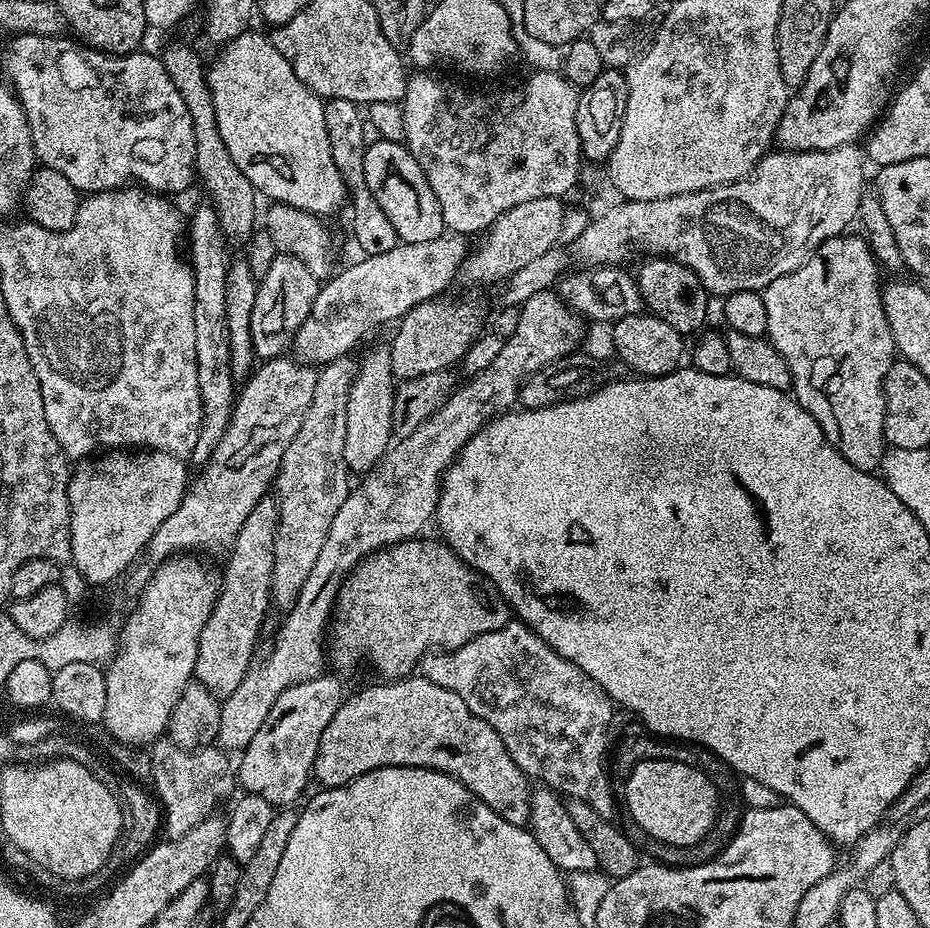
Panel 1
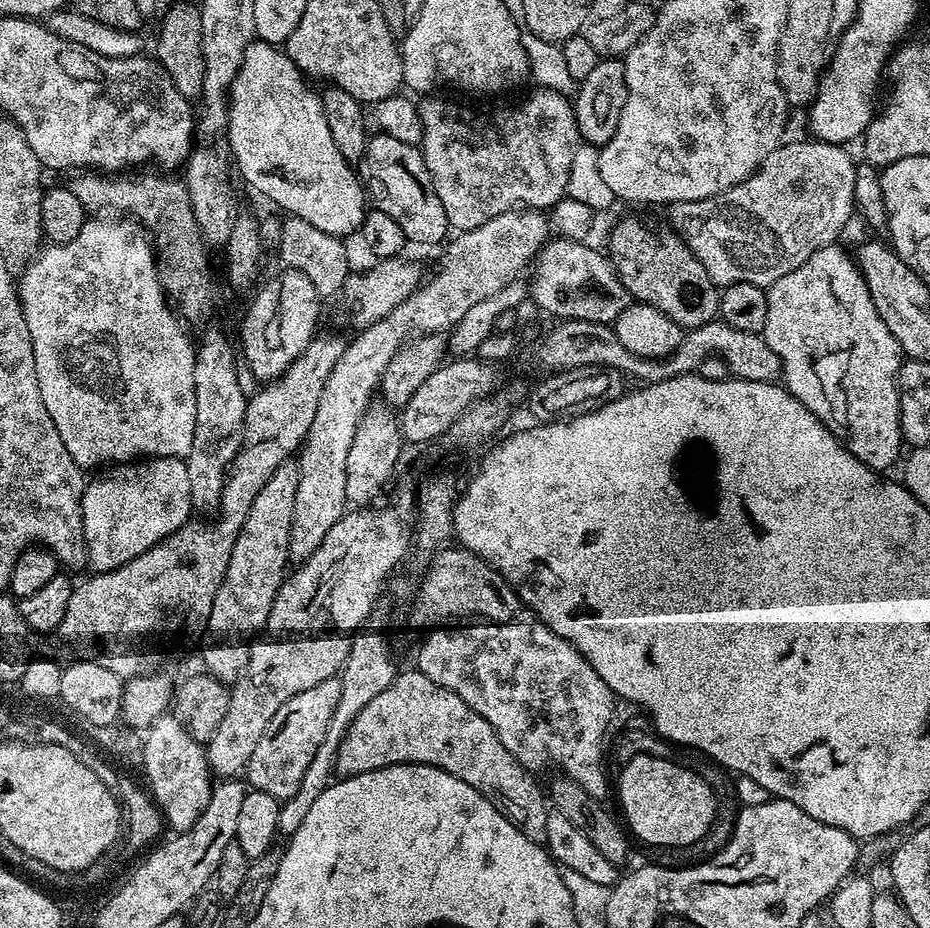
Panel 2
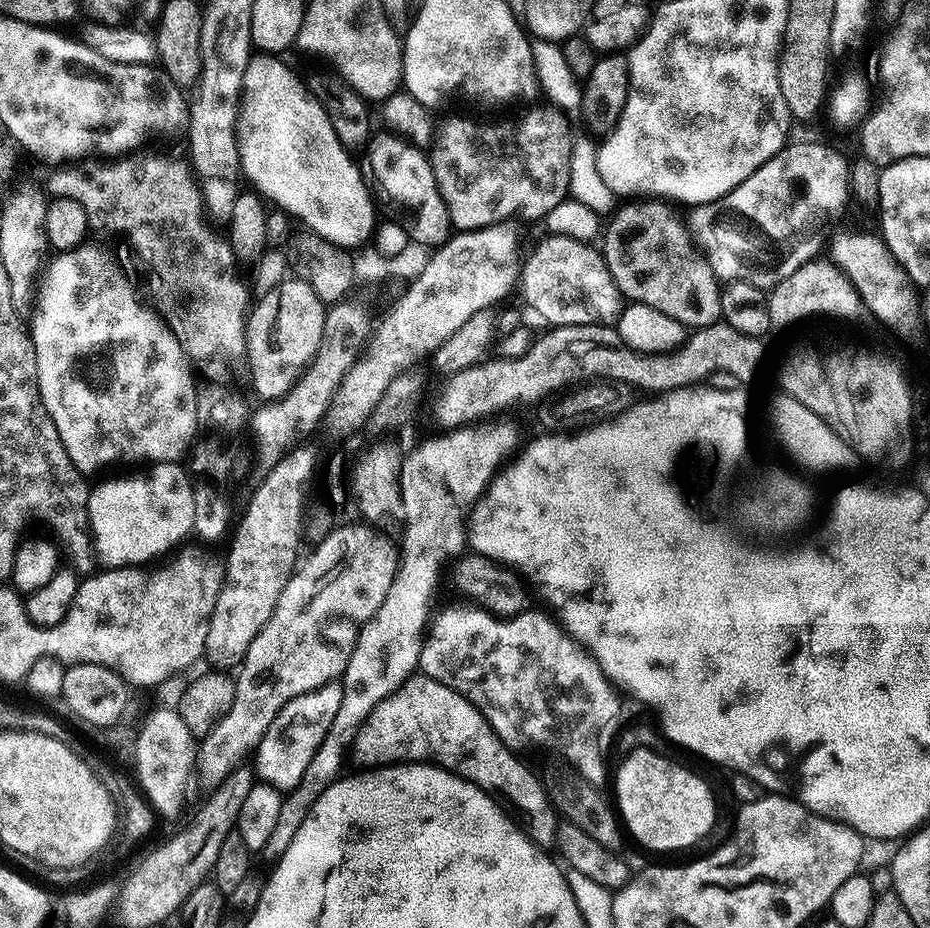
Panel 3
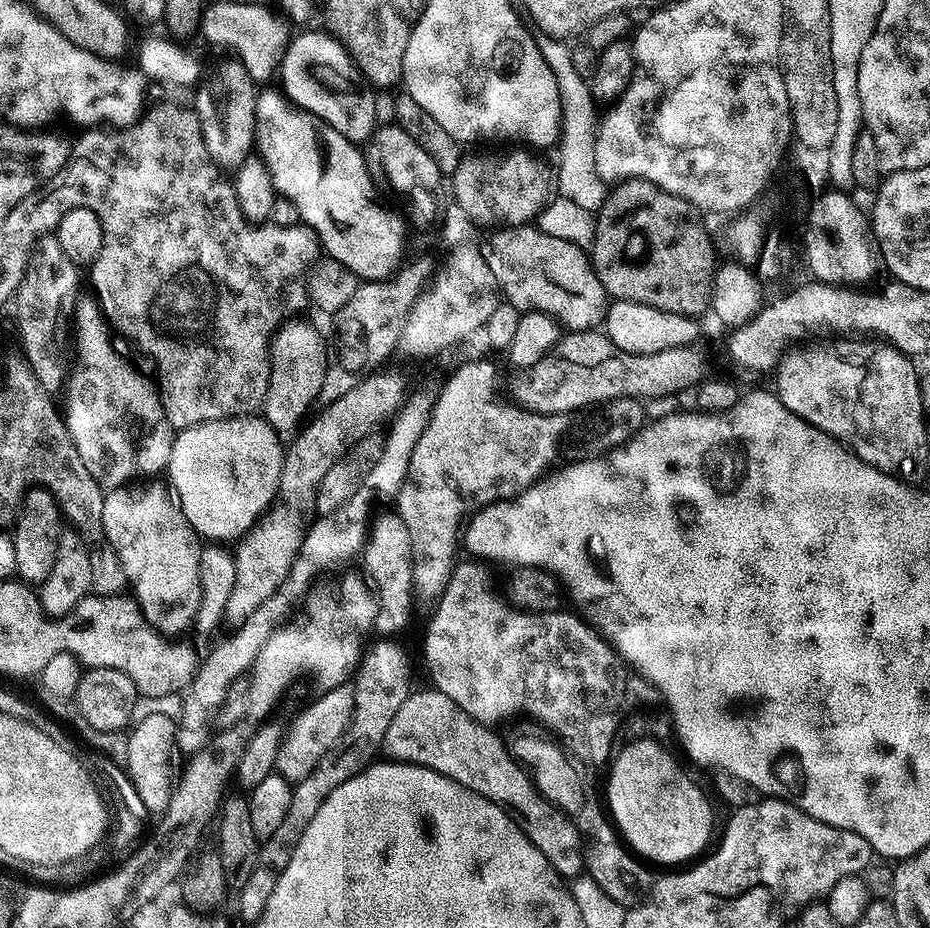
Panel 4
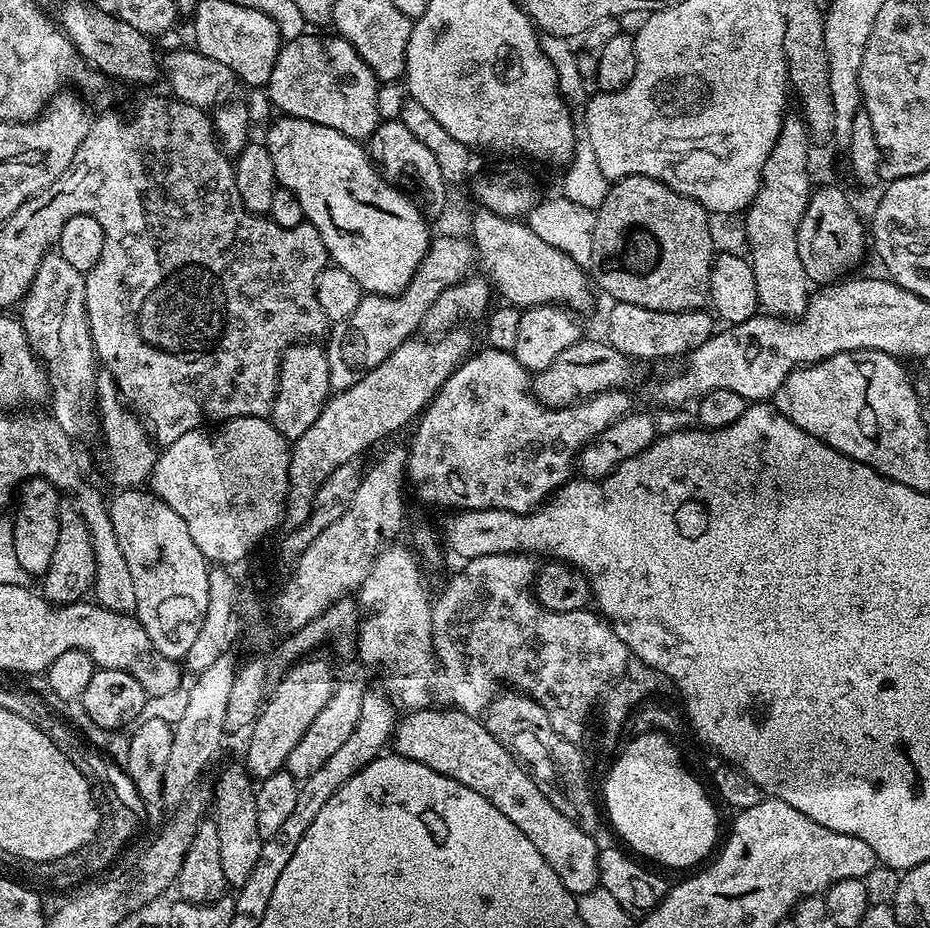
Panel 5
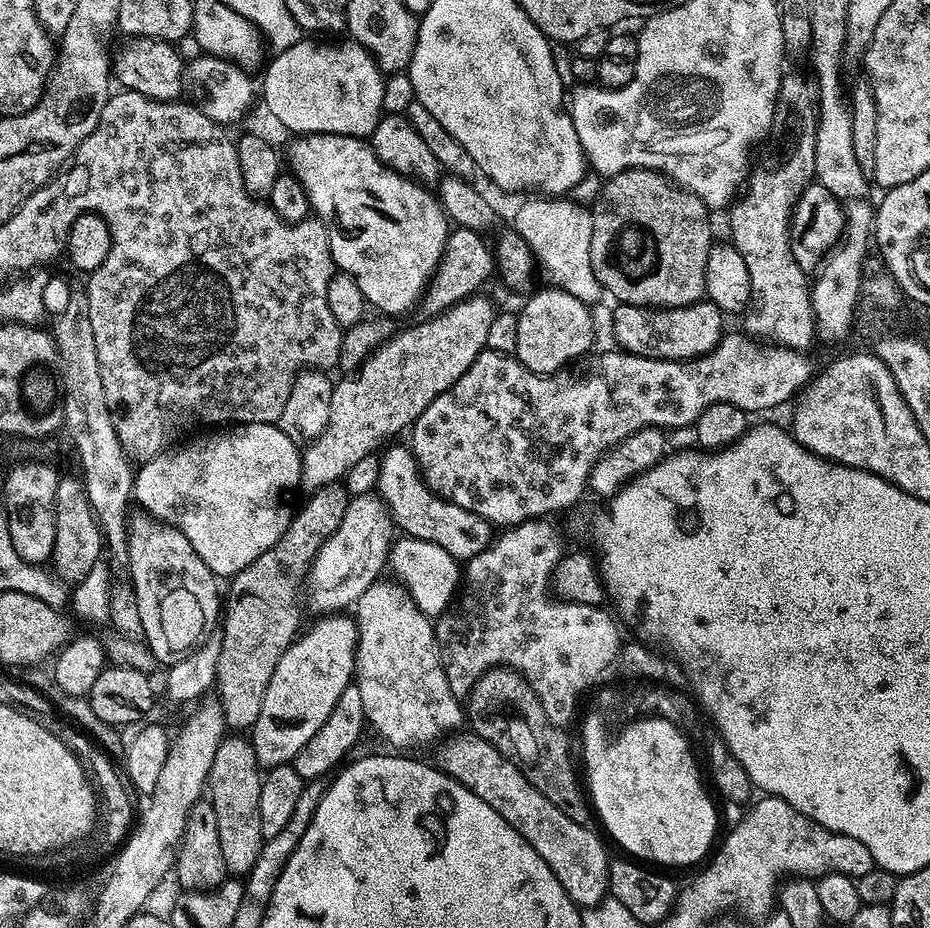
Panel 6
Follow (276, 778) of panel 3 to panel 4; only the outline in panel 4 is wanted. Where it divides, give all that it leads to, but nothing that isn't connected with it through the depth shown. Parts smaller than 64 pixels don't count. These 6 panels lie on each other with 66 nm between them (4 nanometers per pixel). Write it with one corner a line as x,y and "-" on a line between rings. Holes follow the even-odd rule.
351,683
339,684
329,692
320,692
313,704
308,704
292,720
292,725
281,735
276,754
275,775
295,782
306,778
322,762
329,750
339,744
352,721
354,694

